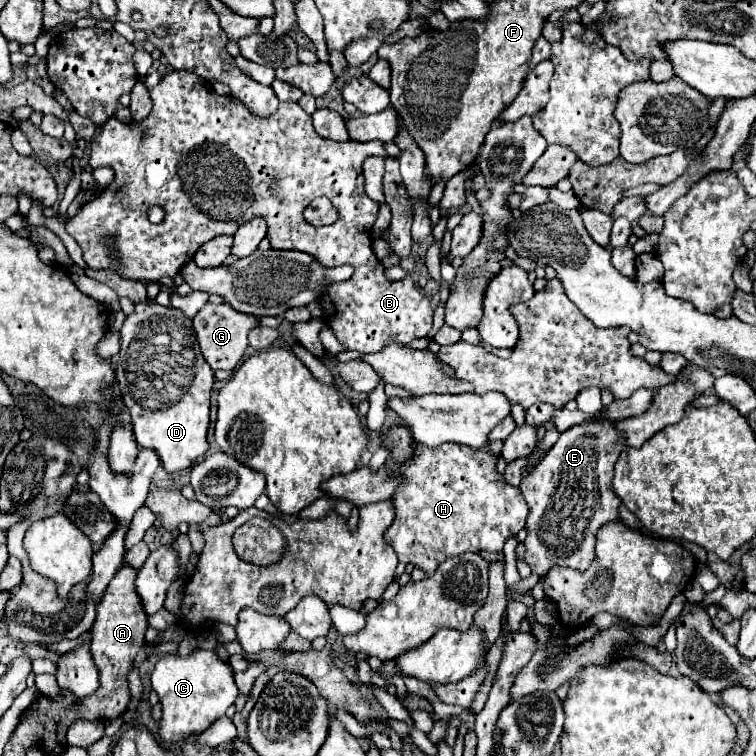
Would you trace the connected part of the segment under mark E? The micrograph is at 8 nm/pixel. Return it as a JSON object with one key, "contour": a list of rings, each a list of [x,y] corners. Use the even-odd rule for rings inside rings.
{"contour":[[[588,422],[588,426],[576,426],[560,434],[558,442],[550,448],[544,460],[532,470],[528,476],[522,478],[520,490],[528,504],[528,518],[526,530],[528,536],[524,540],[524,560],[532,568],[534,574],[544,576],[552,566],[568,566],[574,570],[584,572],[594,560],[594,538],[596,530],[606,522],[620,520],[618,508],[620,498],[614,494],[612,478],[614,478],[614,464],[624,450],[624,436],[616,434],[612,422]]]}

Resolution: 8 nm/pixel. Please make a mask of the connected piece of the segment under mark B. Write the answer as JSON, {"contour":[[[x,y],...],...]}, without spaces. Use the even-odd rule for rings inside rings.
{"contour":[[[178,70],[168,72],[168,74],[160,80],[160,84],[156,84],[156,86],[150,90],[150,96],[152,96],[154,108],[152,108],[150,116],[148,116],[144,122],[140,122],[140,124],[124,124],[124,122],[120,122],[120,120],[116,120],[116,118],[112,116],[112,118],[108,118],[108,120],[100,126],[98,134],[96,134],[94,140],[90,142],[90,150],[92,150],[92,154],[90,154],[90,164],[92,164],[92,168],[110,166],[110,168],[114,168],[114,172],[116,172],[114,182],[112,182],[106,190],[102,190],[102,194],[96,196],[96,200],[88,202],[88,206],[82,206],[82,208],[78,210],[78,214],[66,222],[66,232],[78,242],[78,246],[82,248],[82,258],[84,258],[84,262],[86,262],[90,268],[96,268],[96,270],[98,270],[98,268],[112,268],[112,270],[116,270],[118,274],[122,274],[124,278],[128,278],[128,280],[140,280],[140,282],[158,282],[162,276],[174,278],[174,276],[176,276],[176,270],[180,270],[180,266],[184,266],[184,262],[188,262],[188,258],[192,258],[192,256],[196,254],[196,250],[198,250],[204,242],[208,242],[208,240],[212,240],[212,238],[216,238],[216,236],[222,236],[222,234],[228,234],[228,236],[230,236],[230,234],[234,234],[244,222],[248,222],[252,216],[262,216],[262,218],[268,222],[268,240],[270,240],[270,246],[272,246],[274,250],[298,250],[298,252],[306,252],[306,254],[310,254],[320,266],[326,266],[326,268],[334,268],[334,266],[340,266],[340,264],[350,264],[350,266],[354,266],[354,274],[352,274],[350,280],[346,280],[346,282],[336,282],[336,284],[328,284],[328,286],[324,288],[322,296],[320,296],[320,304],[322,304],[322,312],[324,312],[324,314],[322,314],[322,320],[334,330],[334,334],[338,336],[338,340],[340,340],[346,348],[350,348],[350,350],[360,350],[360,352],[364,352],[364,354],[374,354],[374,352],[384,350],[386,344],[388,344],[390,340],[408,344],[408,342],[412,342],[412,340],[422,338],[422,336],[428,334],[428,330],[432,328],[432,306],[430,306],[428,296],[422,294],[422,292],[416,288],[416,284],[414,284],[414,280],[412,280],[410,276],[406,276],[406,278],[402,278],[402,280],[388,280],[386,274],[384,274],[382,262],[380,262],[380,260],[376,258],[376,254],[372,252],[372,234],[370,234],[370,230],[372,230],[372,224],[374,224],[374,220],[376,220],[376,216],[378,216],[378,204],[376,204],[374,200],[370,200],[370,198],[366,196],[366,192],[364,192],[362,162],[364,162],[368,156],[388,156],[386,150],[384,150],[384,144],[380,144],[380,142],[376,142],[376,140],[374,140],[374,142],[354,142],[354,140],[348,140],[348,142],[328,142],[326,138],[320,138],[320,136],[314,132],[310,114],[306,114],[296,102],[280,102],[280,108],[278,108],[276,114],[272,114],[272,116],[266,116],[266,118],[254,116],[238,98],[232,98],[232,96],[218,96],[218,94],[212,90],[212,86],[210,86],[208,82],[204,82],[204,78],[200,78],[200,76],[192,74],[192,72],[178,72]],[[316,196],[326,196],[326,198],[332,202],[332,206],[338,210],[338,220],[336,220],[334,224],[322,226],[322,228],[314,228],[314,226],[310,226],[310,224],[304,220],[302,212],[304,212],[304,208],[306,208]],[[150,206],[160,206],[160,208],[164,208],[166,216],[164,216],[162,224],[152,224],[152,222],[148,220],[146,210],[148,210]],[[106,236],[114,236],[114,238],[116,238],[114,250],[116,250],[118,256],[120,256],[120,264],[114,264],[114,262],[112,262],[112,258],[110,258],[110,248],[104,246],[104,238],[106,238]]]}

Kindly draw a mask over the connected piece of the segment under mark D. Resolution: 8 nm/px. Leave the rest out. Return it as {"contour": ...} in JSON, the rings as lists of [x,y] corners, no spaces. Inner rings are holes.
{"contour":[[[136,302],[132,314],[128,314],[120,330],[120,352],[116,364],[116,380],[118,380],[120,396],[132,416],[132,426],[134,426],[134,436],[138,446],[152,448],[168,472],[190,468],[196,462],[196,458],[200,458],[208,450],[206,432],[210,422],[208,412],[210,412],[210,392],[214,384],[214,372],[208,364],[204,364],[190,322],[192,320],[186,318],[180,310],[158,306],[154,302]],[[178,394],[180,400],[166,410],[152,412],[146,408],[146,396],[178,396]]]}

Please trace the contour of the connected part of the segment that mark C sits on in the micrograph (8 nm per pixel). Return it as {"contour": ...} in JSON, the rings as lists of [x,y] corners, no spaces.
{"contour":[[[194,650],[190,656],[162,656],[152,672],[152,688],[162,704],[162,718],[158,726],[158,742],[164,748],[182,744],[192,734],[202,734],[234,704],[238,688],[230,668],[216,656],[214,650]]]}

